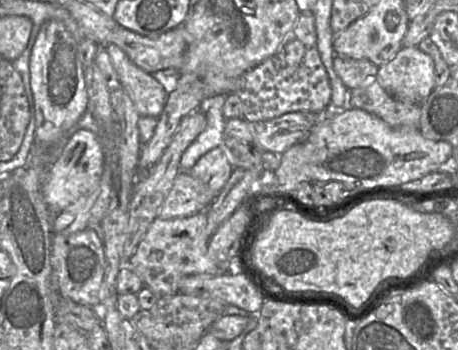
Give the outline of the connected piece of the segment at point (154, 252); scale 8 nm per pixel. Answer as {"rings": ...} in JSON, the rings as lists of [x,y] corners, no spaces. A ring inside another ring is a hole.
{"rings":[[[206,211],[169,220],[157,217],[147,229],[136,252],[129,259],[128,266],[140,276],[144,287],[160,297],[172,296],[178,293],[179,280],[184,276],[229,272],[229,265],[219,265],[210,257],[209,239]]]}

